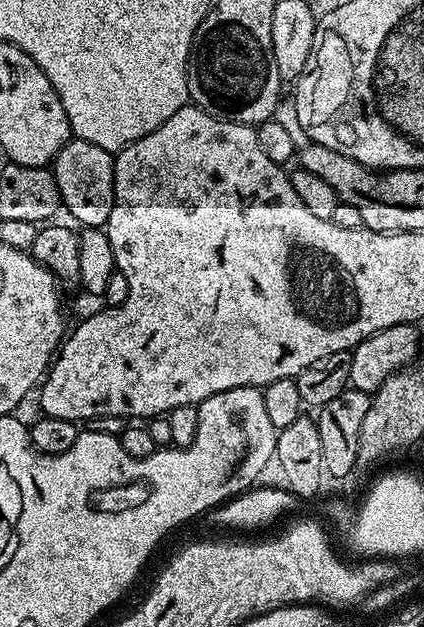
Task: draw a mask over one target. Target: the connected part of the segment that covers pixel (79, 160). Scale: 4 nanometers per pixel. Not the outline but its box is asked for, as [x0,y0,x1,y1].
[50,139,114,228]

